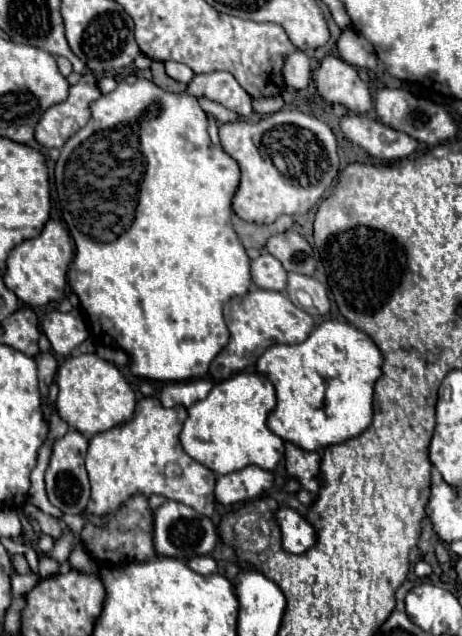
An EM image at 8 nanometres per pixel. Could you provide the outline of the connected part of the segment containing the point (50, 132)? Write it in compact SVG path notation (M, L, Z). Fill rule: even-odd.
M81 81L73 85L69 89L67 101L49 107L41 121L35 125L35 141L47 149L61 149L69 135L73 135L89 121L89 103L99 95L101 93L97 85L87 85Z

